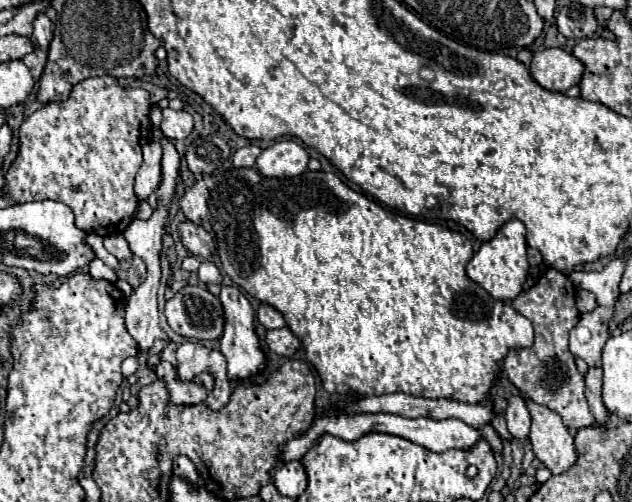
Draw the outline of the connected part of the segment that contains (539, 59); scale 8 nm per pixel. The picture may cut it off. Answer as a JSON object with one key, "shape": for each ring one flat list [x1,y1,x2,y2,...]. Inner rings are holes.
{"shape":[[546,48,536,52,530,64,530,76,546,90,566,92,582,78,584,66,570,52,560,48]]}

